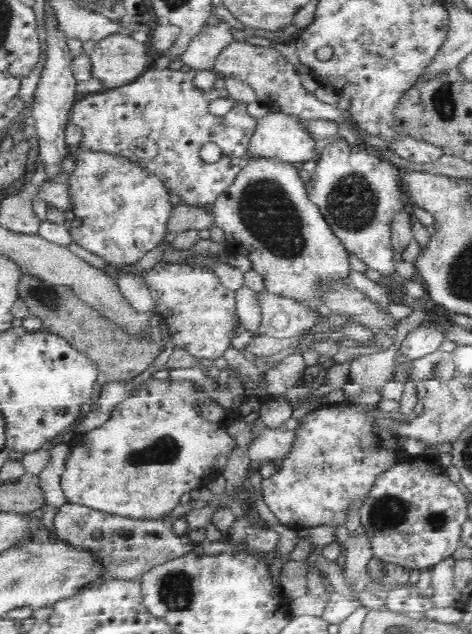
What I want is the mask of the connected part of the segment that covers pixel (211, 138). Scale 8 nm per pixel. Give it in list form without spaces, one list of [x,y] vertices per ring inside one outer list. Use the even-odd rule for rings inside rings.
[[[154,66],[131,83],[79,96],[69,119],[83,129],[78,149],[123,157],[125,135],[153,137],[159,147],[153,161],[147,163],[151,175],[163,181],[167,192],[175,193],[182,204],[209,208],[235,182],[257,120],[248,114],[245,102],[230,97],[224,77],[220,75],[209,91],[203,91],[193,83],[193,75],[193,69],[185,72]],[[223,98],[231,101],[231,109],[223,116],[213,115],[208,110],[209,104]],[[205,143],[217,143],[221,147],[219,161],[205,163],[201,159],[199,150]]]

